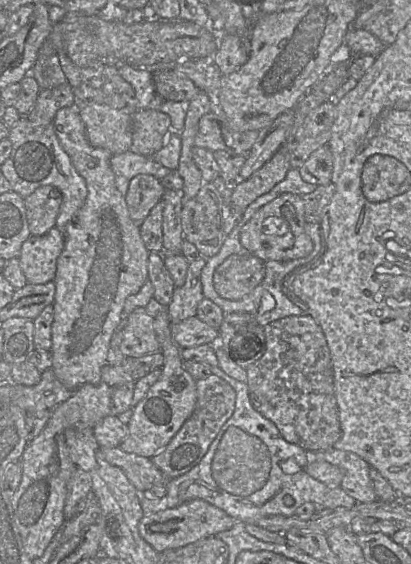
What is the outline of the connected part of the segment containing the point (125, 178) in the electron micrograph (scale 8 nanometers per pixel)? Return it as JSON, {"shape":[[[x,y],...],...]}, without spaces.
{"shape":[[[130,150],[112,156],[110,166],[115,175],[116,188],[123,196],[126,195],[130,180],[133,177],[139,174],[149,174],[161,180],[171,171],[152,158],[136,154]]]}

